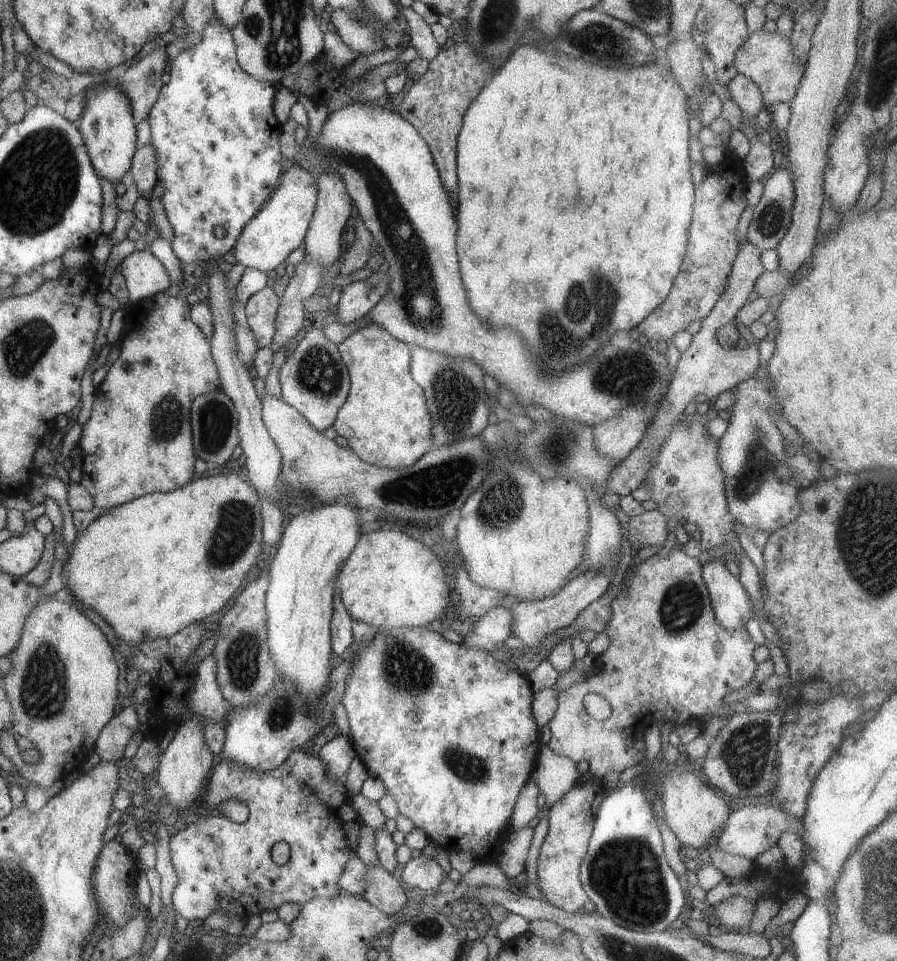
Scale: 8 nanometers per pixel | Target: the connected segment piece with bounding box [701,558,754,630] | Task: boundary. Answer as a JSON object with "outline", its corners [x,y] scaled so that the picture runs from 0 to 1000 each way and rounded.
{"outline":[[[806,581],[795,582],[781,591],[796,643],[808,656],[831,653],[834,644],[841,643],[836,635],[836,621],[822,599],[814,597],[807,587]]]}

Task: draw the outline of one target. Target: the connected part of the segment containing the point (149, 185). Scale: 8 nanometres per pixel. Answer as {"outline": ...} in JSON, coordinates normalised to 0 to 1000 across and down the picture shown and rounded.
{"outline":[[[164,150],[158,154],[151,155],[146,164],[146,173],[142,175],[140,189],[148,190],[153,197],[154,204],[162,204],[171,198],[173,193],[173,162],[171,152]]]}

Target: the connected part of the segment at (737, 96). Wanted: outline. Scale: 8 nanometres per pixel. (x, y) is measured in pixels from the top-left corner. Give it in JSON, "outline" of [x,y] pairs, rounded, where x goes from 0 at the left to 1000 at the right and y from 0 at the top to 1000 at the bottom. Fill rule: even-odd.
{"outline":[[[822,77],[809,89],[814,102],[822,108],[829,124],[841,124],[853,110],[846,92],[833,79]]]}

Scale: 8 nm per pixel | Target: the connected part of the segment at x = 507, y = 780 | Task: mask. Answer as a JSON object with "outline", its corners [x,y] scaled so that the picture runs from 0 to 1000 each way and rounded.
{"outline":[[[476,652],[423,655],[423,658],[405,672],[398,674],[396,687],[391,691],[391,699],[387,703],[381,733],[387,742],[390,769],[397,786],[402,789],[405,796],[412,806],[427,814],[429,823],[436,826],[444,840],[444,847],[454,850],[460,860],[473,865],[477,875],[487,881],[509,887],[525,887],[530,895],[541,898],[553,898],[560,878],[566,871],[572,841],[585,812],[591,811],[602,777],[601,758],[592,742],[593,719],[589,709],[577,698],[567,697],[562,688],[550,686],[546,678],[516,672],[516,669],[504,670],[494,666],[489,655],[478,656]]]}

